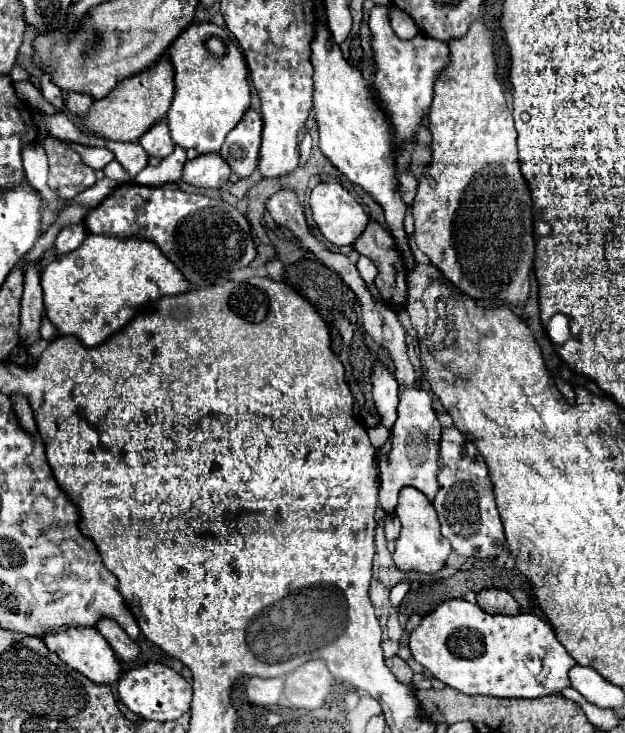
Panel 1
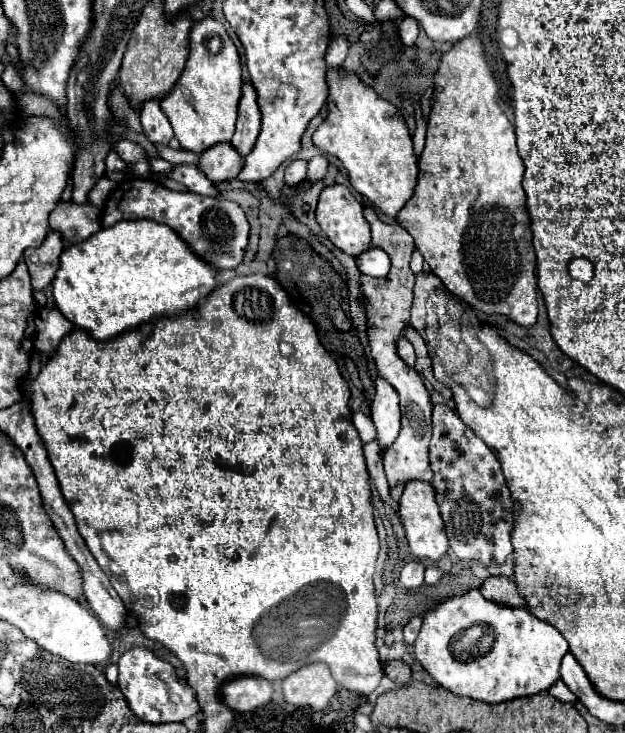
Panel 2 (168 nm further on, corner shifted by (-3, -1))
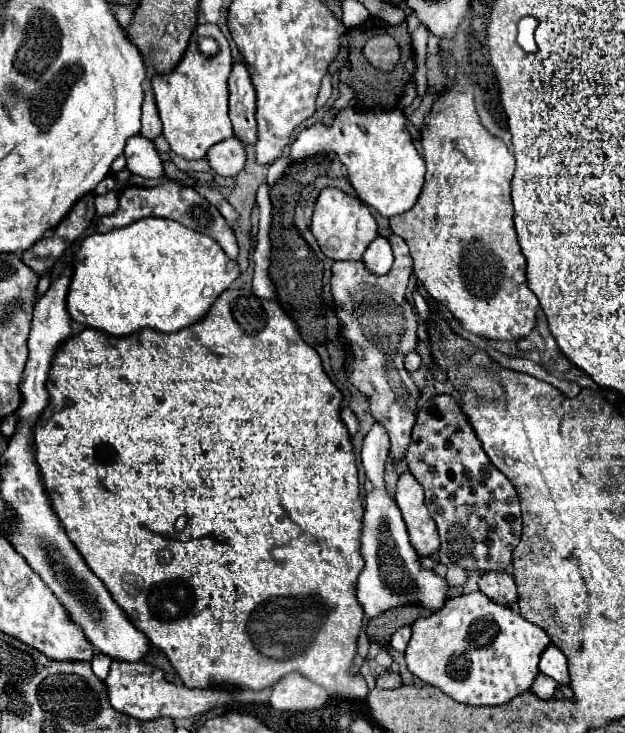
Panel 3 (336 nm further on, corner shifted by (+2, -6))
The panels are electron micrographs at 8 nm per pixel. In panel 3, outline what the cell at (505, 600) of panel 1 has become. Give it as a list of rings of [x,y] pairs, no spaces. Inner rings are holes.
[[[496,571],[496,573],[484,573],[478,581],[480,591],[492,599],[494,603],[512,607],[518,601],[518,593],[516,593],[516,583],[512,579],[512,575],[504,573],[504,571]]]

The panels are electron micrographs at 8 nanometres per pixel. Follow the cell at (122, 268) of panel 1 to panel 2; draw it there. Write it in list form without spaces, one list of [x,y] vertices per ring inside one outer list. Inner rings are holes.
[[[143,218],[121,220],[111,228],[103,228],[85,242],[67,248],[59,260],[61,266],[53,280],[57,308],[65,314],[65,318],[87,330],[95,340],[111,340],[123,332],[139,328],[155,316],[181,316],[217,288],[217,270],[197,258],[173,228]]]

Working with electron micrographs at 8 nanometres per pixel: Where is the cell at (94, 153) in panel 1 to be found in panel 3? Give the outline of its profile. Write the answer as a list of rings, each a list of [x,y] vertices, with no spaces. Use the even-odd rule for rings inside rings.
[[[134,135],[132,139],[128,139],[124,155],[126,169],[132,175],[140,175],[144,179],[154,179],[162,175],[162,159],[158,157],[154,143],[144,139],[142,135]]]

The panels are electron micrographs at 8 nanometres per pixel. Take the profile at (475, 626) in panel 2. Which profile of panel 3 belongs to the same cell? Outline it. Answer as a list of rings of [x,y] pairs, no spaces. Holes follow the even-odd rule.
[[[476,591],[448,599],[440,611],[420,617],[412,625],[406,663],[412,675],[442,689],[454,701],[494,707],[532,689],[540,673],[540,655],[548,645],[550,639],[540,627]]]

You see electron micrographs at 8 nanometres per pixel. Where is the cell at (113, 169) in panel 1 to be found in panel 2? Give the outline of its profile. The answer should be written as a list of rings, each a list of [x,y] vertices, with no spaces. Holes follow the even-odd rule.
[[[111,150],[111,152],[107,154],[105,162],[107,162],[107,172],[115,172],[115,170],[123,170],[123,168],[127,168],[127,164],[117,156],[115,150]]]

